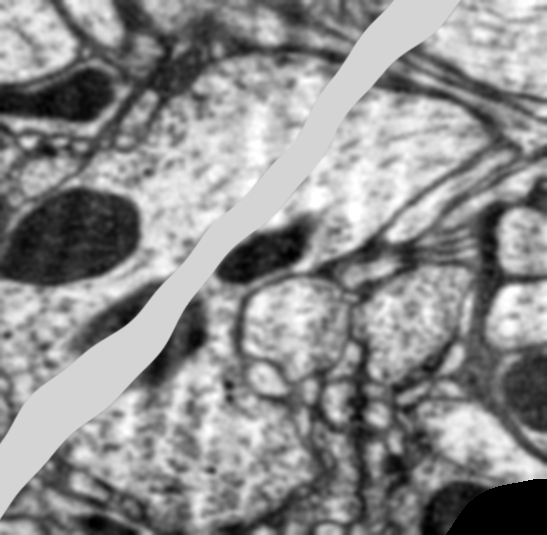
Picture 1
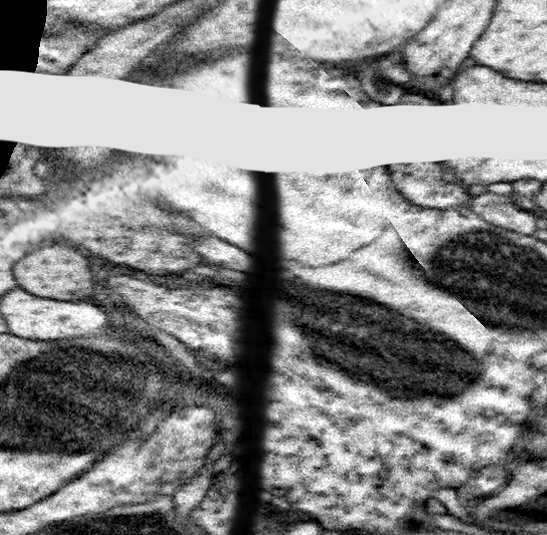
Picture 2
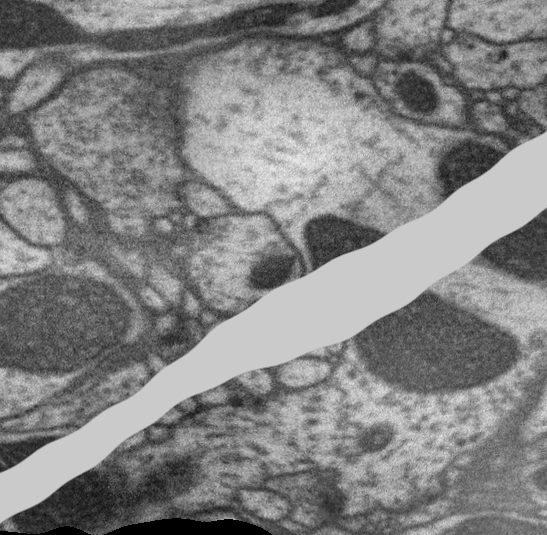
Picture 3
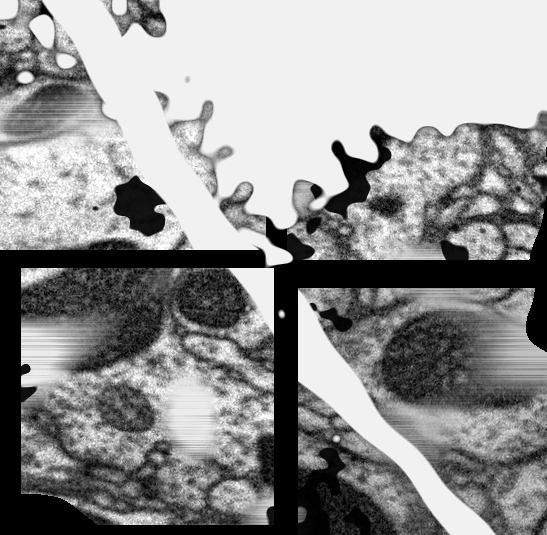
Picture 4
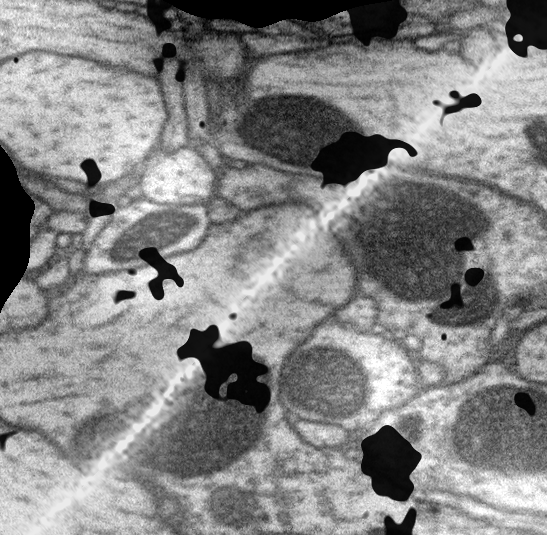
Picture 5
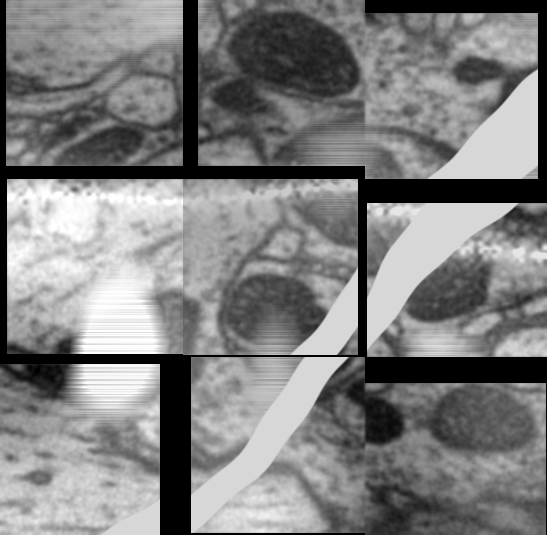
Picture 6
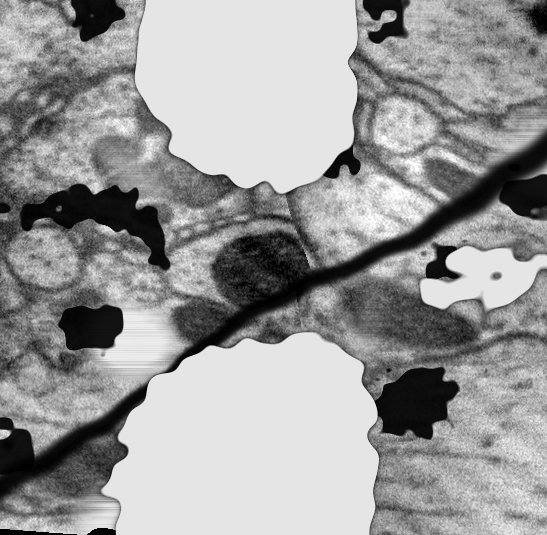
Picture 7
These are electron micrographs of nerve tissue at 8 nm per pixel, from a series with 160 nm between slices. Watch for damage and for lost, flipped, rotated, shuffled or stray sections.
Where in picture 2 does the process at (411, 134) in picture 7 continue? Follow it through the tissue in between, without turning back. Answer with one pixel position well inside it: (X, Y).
(432, 57)

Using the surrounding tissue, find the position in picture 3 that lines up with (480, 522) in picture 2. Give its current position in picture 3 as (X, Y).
(501, 488)

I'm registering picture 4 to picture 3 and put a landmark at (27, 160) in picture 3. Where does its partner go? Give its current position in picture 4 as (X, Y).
(479, 196)

